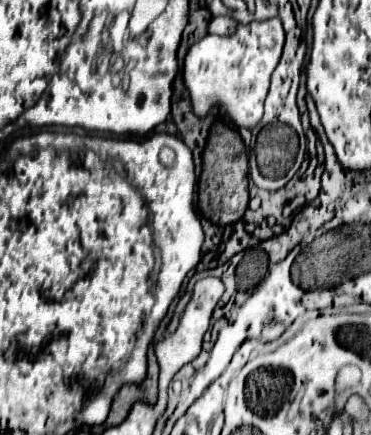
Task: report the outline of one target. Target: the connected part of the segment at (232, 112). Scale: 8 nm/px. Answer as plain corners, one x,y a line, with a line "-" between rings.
278,17
267,21
253,21
249,25
239,25
230,37
205,35
201,41
189,47
183,59
183,83
191,97
191,109
197,119
205,119
211,113
223,111
227,121
235,129
253,129
263,117
263,103
269,91
271,73
275,71
285,43
285,32

